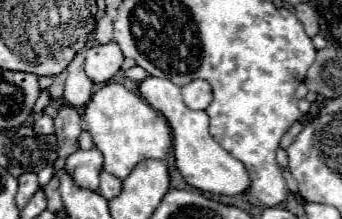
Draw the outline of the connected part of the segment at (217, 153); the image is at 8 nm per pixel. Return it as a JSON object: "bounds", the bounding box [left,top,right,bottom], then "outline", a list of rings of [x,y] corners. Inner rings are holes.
{"bounds":[139,76,249,194],"outline":[[[149,76],[143,82],[139,82],[139,92],[141,96],[155,108],[159,110],[171,130],[173,130],[173,150],[175,150],[175,166],[181,172],[181,176],[187,180],[187,184],[195,186],[201,192],[213,192],[213,194],[243,194],[249,184],[249,176],[245,166],[233,158],[227,150],[223,150],[209,134],[209,116],[205,112],[195,112],[189,110],[183,104],[179,86],[175,86],[171,80],[165,78],[155,78]]]}

